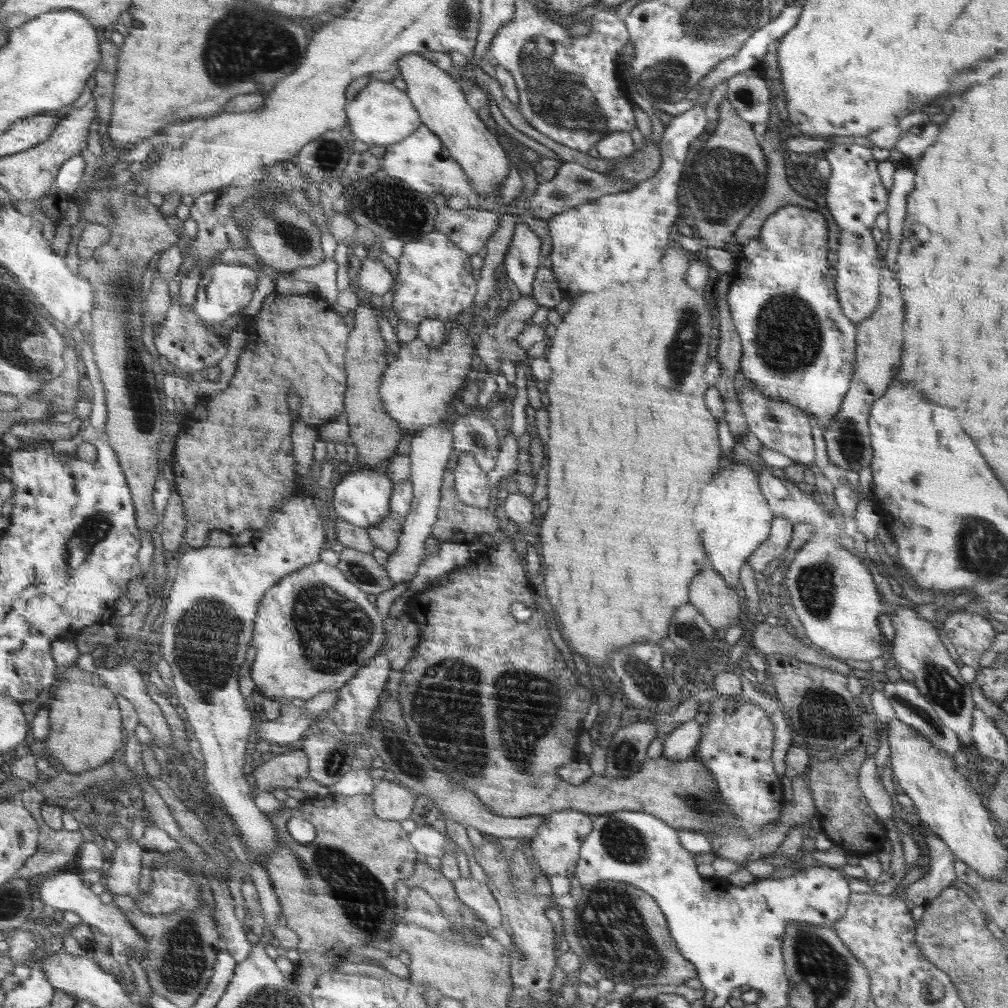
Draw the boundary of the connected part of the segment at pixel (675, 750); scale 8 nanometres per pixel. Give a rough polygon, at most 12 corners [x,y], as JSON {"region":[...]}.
{"region":[[694,719],[680,723],[664,739],[661,756],[692,757],[701,737]]}

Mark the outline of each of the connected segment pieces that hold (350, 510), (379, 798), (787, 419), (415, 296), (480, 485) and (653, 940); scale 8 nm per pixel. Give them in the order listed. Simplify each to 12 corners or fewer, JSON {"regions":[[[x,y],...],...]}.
{"regions":[[[380,470],[350,472],[334,509],[360,528],[391,512],[395,482]],[[388,776],[376,780],[378,816],[401,822],[412,812],[414,794]],[[746,379],[735,393],[749,432],[798,464],[814,460],[798,405]],[[434,230],[403,246],[393,310],[454,322],[477,294],[468,253]],[[471,454],[453,470],[459,500],[489,506],[487,474]],[[622,881],[582,884],[578,944],[604,978],[681,985],[665,913]]]}

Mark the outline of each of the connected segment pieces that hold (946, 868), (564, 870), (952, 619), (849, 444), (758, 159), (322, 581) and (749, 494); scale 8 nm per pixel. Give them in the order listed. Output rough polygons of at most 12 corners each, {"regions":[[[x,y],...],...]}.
{"regions":[[[921,829],[930,868],[906,890],[925,906],[956,881],[955,854],[930,829]],[[587,813],[545,815],[531,836],[544,875],[576,876],[594,830]],[[952,612],[947,641],[966,666],[978,666],[998,634],[986,618]],[[883,268],[855,336],[850,390],[823,437],[830,464],[870,466],[871,408],[900,370],[904,300]],[[725,98],[682,188],[724,248],[766,188],[753,126]],[[320,561],[254,620],[251,679],[308,700],[382,654],[368,594]],[[727,463],[700,500],[710,566],[738,584],[774,513],[750,463]]]}

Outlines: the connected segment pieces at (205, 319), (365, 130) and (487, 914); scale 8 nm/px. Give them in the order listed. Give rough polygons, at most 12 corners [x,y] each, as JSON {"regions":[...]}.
{"regions":[[[244,264],[204,268],[192,306],[211,329],[246,308],[258,272]],[[370,82],[348,103],[366,144],[388,147],[422,118],[392,82]],[[473,878],[454,884],[460,900],[479,918],[502,925],[499,904],[488,885]]]}

